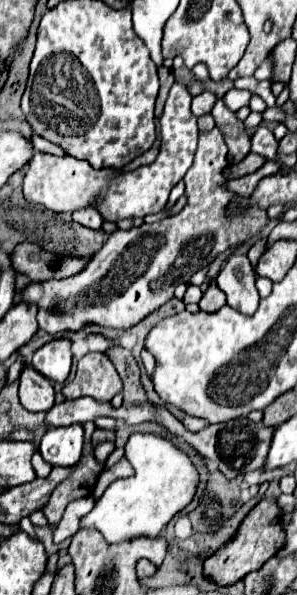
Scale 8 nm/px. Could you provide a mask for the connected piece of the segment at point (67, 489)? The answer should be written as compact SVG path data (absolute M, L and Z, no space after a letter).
M93 421L83 424L84 428L84 452L82 452L82 462L72 470L72 474L62 481L54 492L50 494L50 500L44 508L44 514L49 524L58 524L62 518L68 502L92 494L92 488L102 472L102 464L96 462L92 450L91 436L96 429Z

